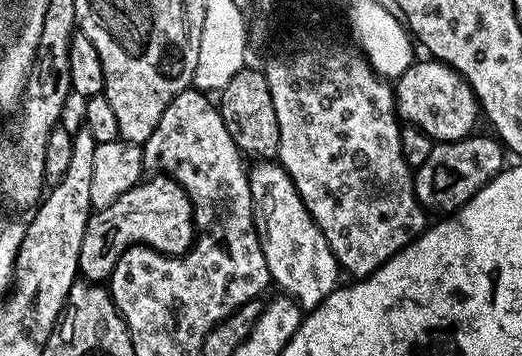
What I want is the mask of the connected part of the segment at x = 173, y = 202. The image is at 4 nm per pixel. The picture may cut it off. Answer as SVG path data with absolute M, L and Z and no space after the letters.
M152 174L105 209L92 212L78 254L80 276L88 282L110 280L121 253L130 246L148 246L163 255L183 255L190 251L196 234L191 199L183 187L168 174Z

